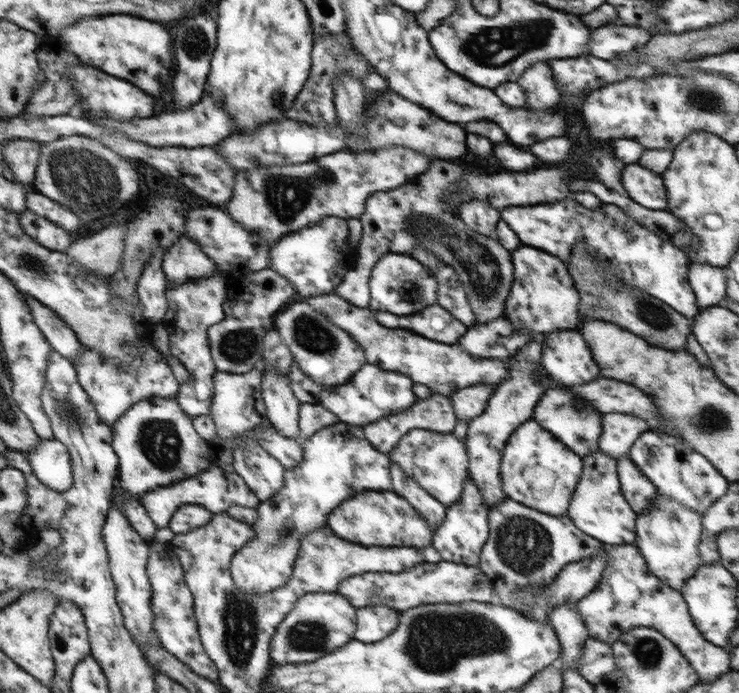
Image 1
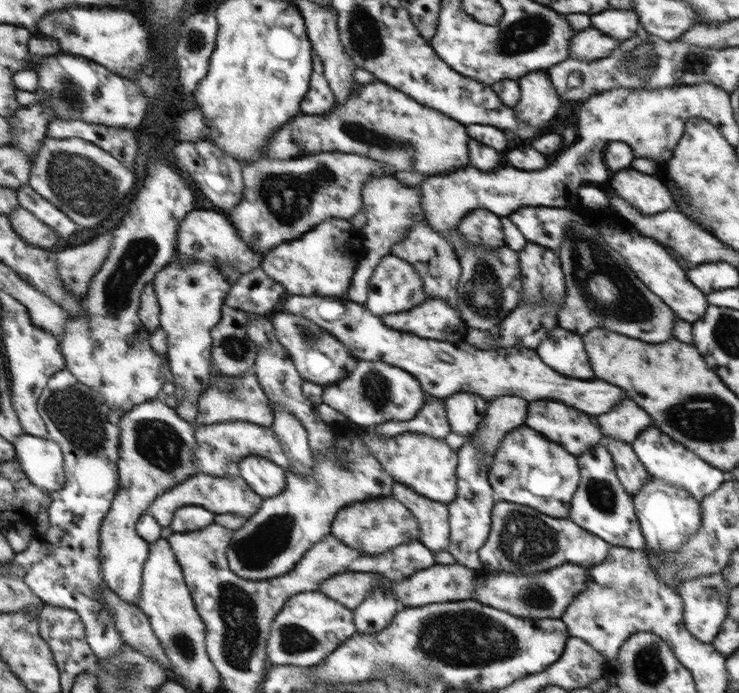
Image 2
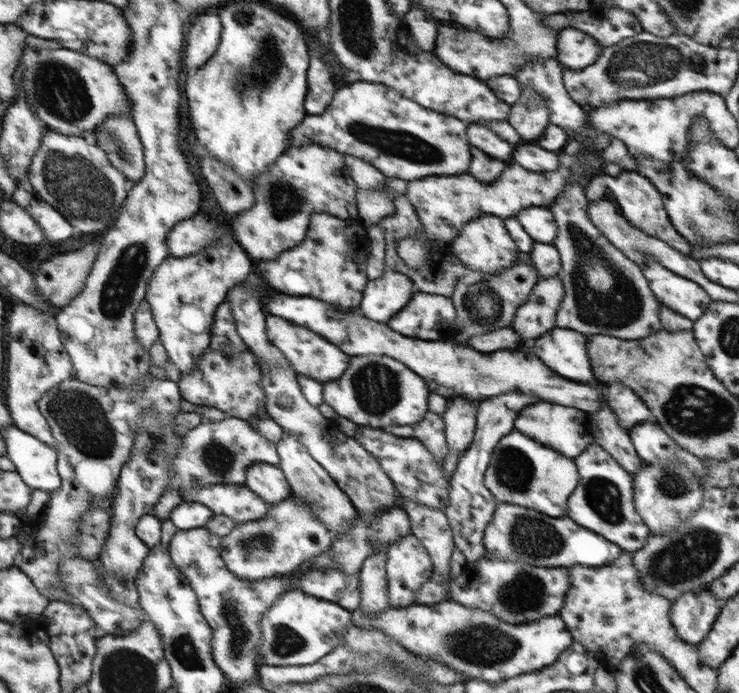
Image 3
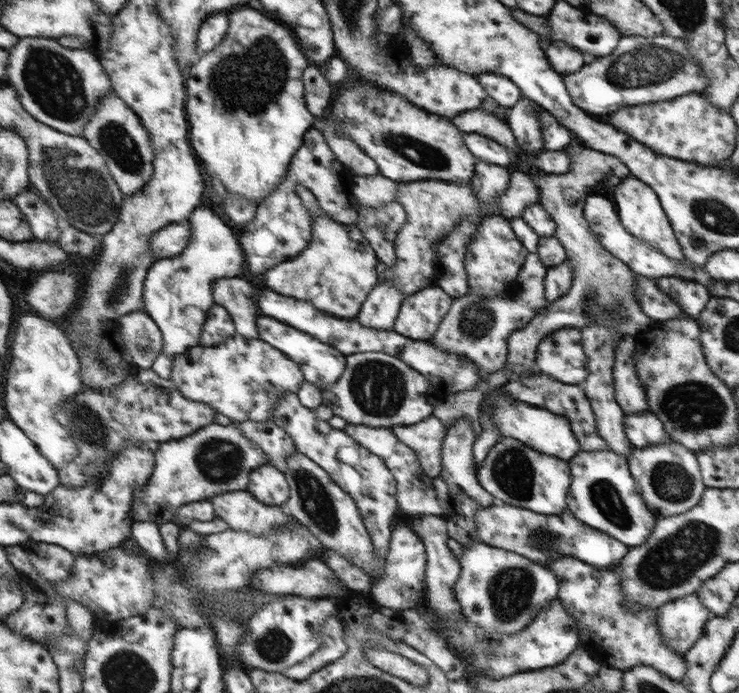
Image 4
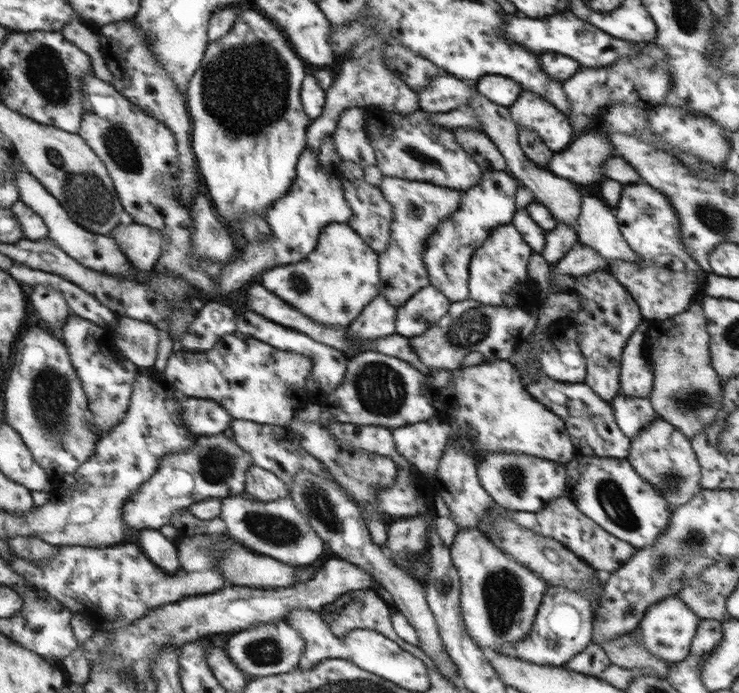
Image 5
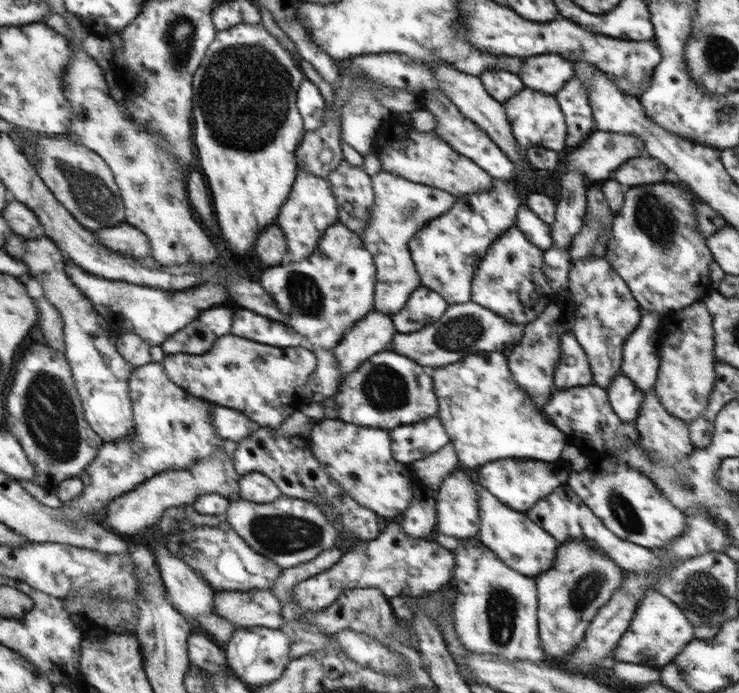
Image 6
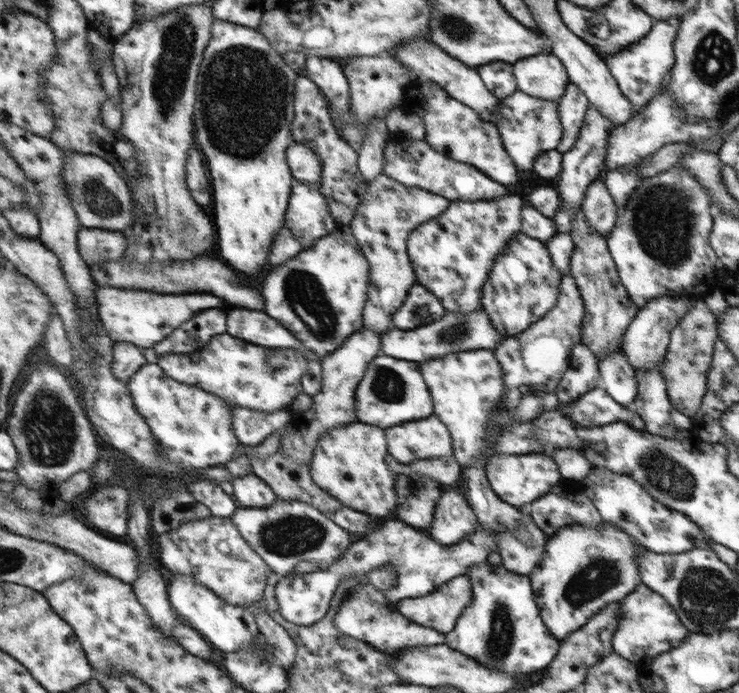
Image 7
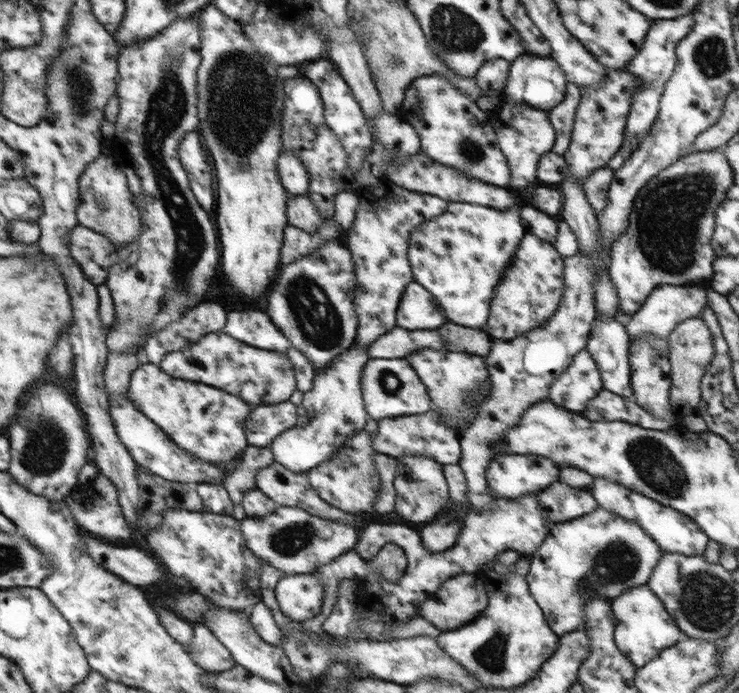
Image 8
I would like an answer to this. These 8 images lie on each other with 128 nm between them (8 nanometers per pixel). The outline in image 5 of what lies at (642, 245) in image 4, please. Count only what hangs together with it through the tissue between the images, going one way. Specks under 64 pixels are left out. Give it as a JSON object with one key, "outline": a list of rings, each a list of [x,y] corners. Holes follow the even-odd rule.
{"outline":[[[587,195],[581,200],[581,212],[575,228],[577,241],[593,248],[605,261],[625,260],[639,266],[639,255],[625,242],[614,210],[602,199]]]}

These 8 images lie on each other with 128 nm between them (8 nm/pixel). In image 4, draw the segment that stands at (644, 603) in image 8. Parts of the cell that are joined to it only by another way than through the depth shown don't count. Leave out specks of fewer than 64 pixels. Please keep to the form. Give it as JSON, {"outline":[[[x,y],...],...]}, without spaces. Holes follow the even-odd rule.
{"outline":[[[696,593],[664,602],[655,614],[664,642],[680,655],[701,636],[703,625],[712,617]]]}

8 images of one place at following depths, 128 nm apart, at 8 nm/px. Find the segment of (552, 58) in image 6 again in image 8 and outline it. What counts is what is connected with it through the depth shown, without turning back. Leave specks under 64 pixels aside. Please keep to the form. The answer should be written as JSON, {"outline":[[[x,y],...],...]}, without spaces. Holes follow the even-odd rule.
{"outline":[[[524,53],[510,61],[507,82],[505,82],[505,88],[499,98],[501,101],[525,103],[535,109],[548,111],[564,100],[568,83],[556,59],[552,59],[550,56],[542,57]]]}

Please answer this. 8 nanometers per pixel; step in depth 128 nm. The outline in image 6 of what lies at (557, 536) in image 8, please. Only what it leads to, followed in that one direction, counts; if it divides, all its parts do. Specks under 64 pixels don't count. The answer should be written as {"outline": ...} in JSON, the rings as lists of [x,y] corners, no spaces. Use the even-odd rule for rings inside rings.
{"outline":[[[567,540],[560,544],[555,565],[535,577],[541,650],[549,663],[560,663],[584,640],[589,622],[613,592],[621,588],[624,578],[625,571],[621,567],[610,562],[596,548],[589,547],[587,542]]]}

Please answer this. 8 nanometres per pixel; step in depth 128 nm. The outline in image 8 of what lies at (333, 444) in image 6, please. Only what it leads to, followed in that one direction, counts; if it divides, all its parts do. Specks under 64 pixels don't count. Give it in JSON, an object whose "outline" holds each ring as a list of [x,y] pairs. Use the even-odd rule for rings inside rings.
{"outline":[[[361,429],[359,433],[349,438],[344,447],[341,447],[339,457],[317,465],[316,469],[305,475],[308,484],[321,500],[343,512],[354,515],[372,510],[373,503],[377,500],[377,494],[381,489],[377,470],[373,468],[375,448],[372,446],[372,438],[373,434]]]}

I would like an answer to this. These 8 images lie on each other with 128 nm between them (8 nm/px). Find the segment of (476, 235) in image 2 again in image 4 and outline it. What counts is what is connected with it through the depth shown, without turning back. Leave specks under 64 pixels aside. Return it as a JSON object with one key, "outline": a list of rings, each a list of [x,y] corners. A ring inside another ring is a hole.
{"outline":[[[500,215],[484,219],[477,228],[477,238],[473,238],[473,250],[469,250],[469,262],[465,262],[464,266],[469,266],[468,289],[487,298],[503,293],[505,288],[514,284],[529,252],[516,237],[507,219],[503,219]]]}

